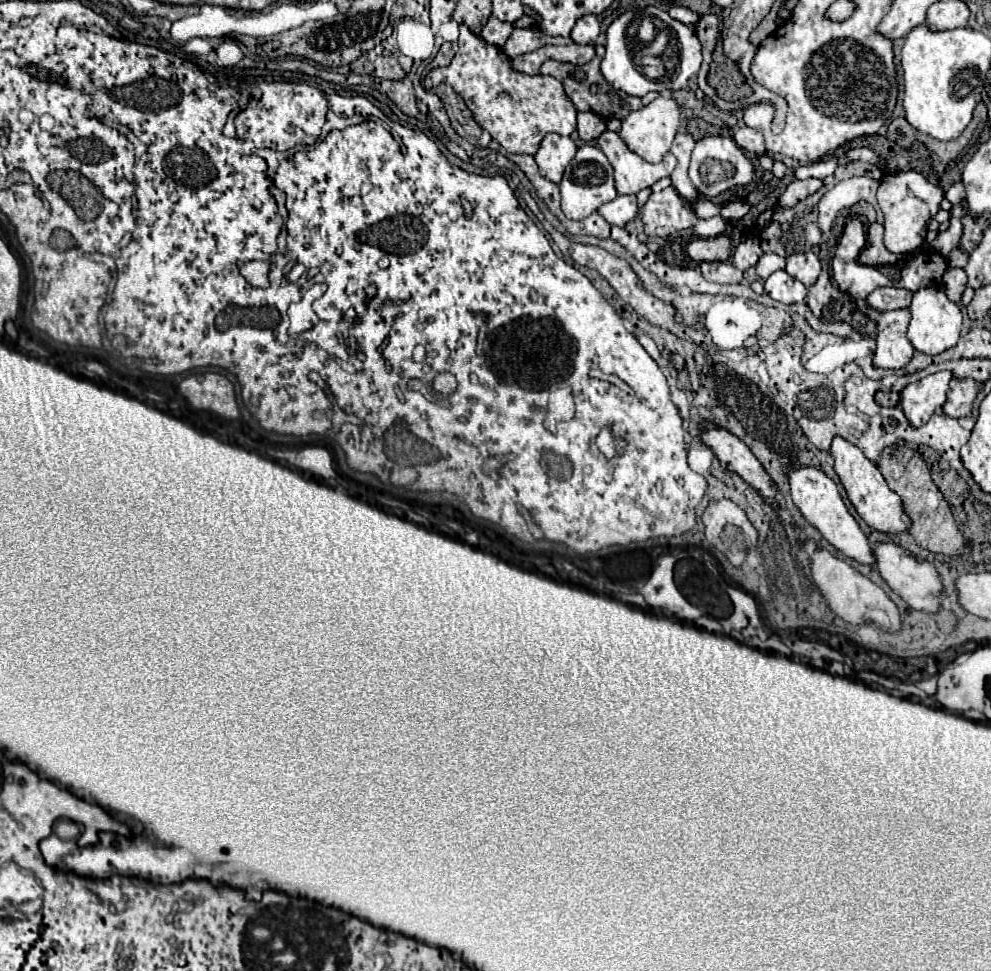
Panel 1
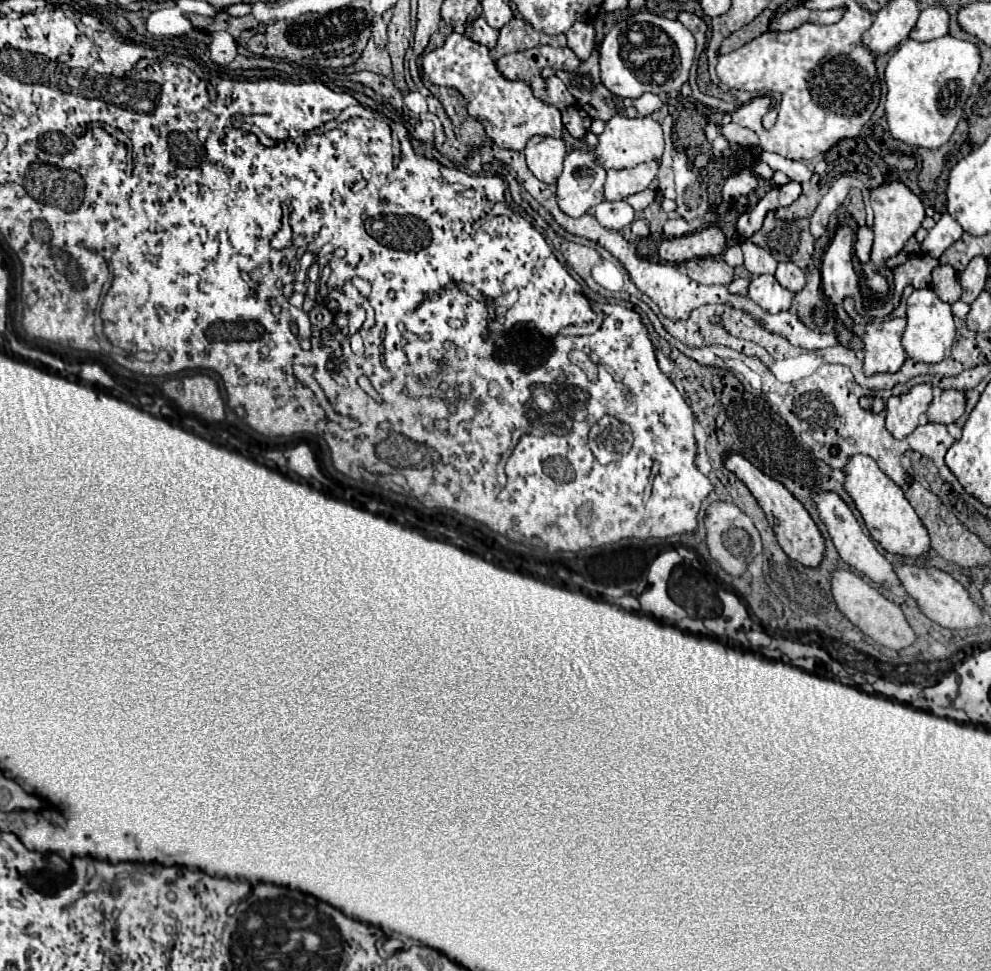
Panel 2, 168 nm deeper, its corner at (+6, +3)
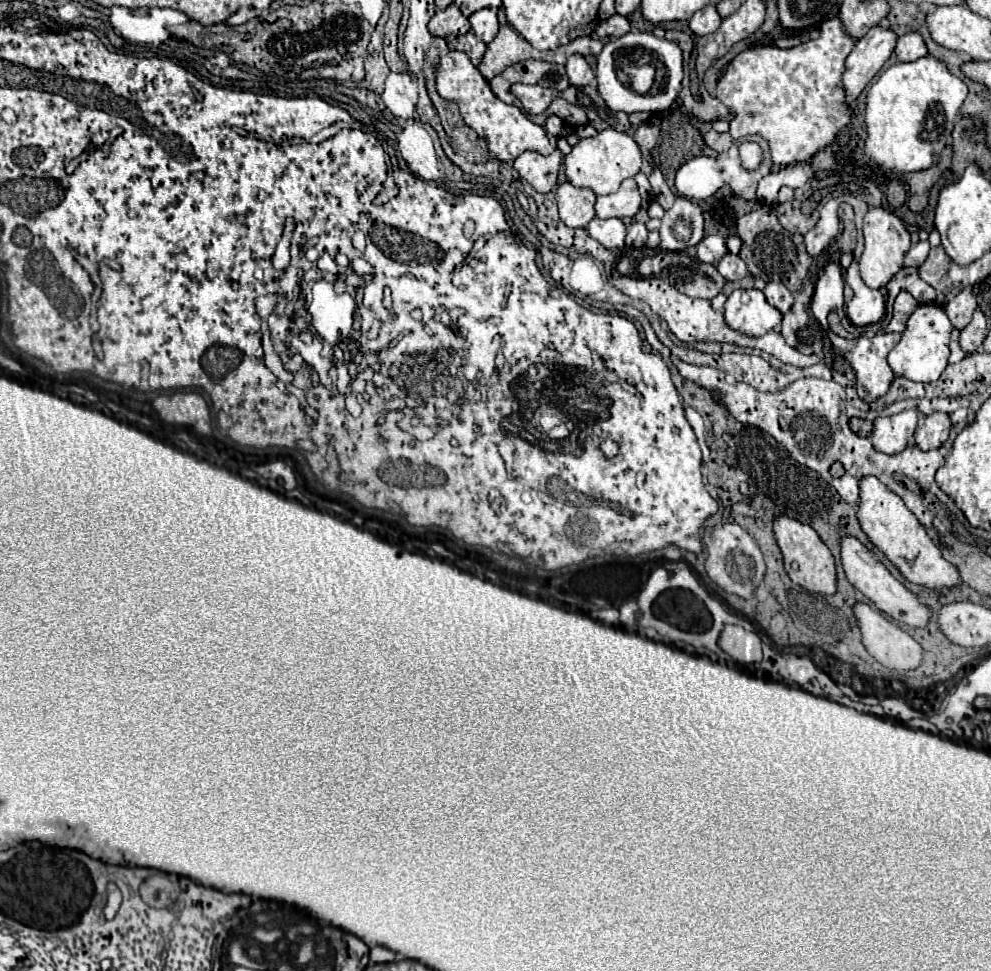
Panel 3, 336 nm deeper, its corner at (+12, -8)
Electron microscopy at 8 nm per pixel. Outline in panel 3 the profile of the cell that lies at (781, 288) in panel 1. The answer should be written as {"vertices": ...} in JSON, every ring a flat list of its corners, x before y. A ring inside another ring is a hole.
{"vertices":[[733,290,725,302,725,322,745,336,763,336,781,324,781,312,773,308,761,290]]}

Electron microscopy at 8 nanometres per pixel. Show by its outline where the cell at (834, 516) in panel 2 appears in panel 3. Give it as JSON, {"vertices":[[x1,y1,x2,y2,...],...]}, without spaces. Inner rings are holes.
{"vertices":[[843,536,843,542,841,542,841,562,843,562,843,568,845,568,845,574,849,578,849,582,859,590,863,592,881,612,889,614,891,618,899,620,899,622,905,622,907,626,911,628,925,628,929,624,929,618,931,618,931,608,927,608,925,604,919,602,919,598,907,590,879,560,877,556,865,548,857,538,853,536]]}

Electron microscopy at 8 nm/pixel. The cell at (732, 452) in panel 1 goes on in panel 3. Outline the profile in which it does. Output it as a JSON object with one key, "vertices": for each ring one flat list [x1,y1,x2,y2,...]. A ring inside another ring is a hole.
{"vertices":[[781,516,775,520,773,524,773,530,775,530,775,538,777,538,777,544,783,552,783,558,785,558,785,570,789,574,789,578,803,586,805,590,809,592,819,592,819,594,835,594,837,592,837,572,835,572,835,560,833,560,833,554,831,550,823,544,823,540,817,536,817,532,807,526,807,524,801,524,793,518,787,518,787,516]]}

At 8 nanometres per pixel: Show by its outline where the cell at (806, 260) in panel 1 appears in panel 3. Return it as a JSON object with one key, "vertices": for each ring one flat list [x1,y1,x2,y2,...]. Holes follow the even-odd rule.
{"vertices":[[769,282,769,284,765,286,763,294,765,294,767,302,769,302,771,306,775,306,781,314,789,312,789,308,793,306,793,294,791,294,791,292,787,290,787,286,781,284,781,282]]}

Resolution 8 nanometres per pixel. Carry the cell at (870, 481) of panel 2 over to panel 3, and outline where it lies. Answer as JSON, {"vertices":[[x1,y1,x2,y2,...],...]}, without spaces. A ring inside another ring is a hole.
{"vertices":[[875,476,861,478,859,486,861,486,861,502,859,502,857,518,863,532,901,570,901,574,909,582,927,586,931,590,961,586,961,576,957,572,957,566,943,558,941,548,933,544,927,530,913,516,913,512,909,512,909,508,903,504,903,500,897,494,887,490]]}

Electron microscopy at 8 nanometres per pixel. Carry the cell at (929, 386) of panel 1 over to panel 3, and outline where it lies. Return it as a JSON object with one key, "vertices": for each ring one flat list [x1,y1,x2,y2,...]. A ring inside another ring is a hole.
{"vertices":[[911,408,911,410,903,410,889,418,877,418,873,422,873,434,871,434,873,448,889,456,905,450,915,432,917,416,919,412]]}

